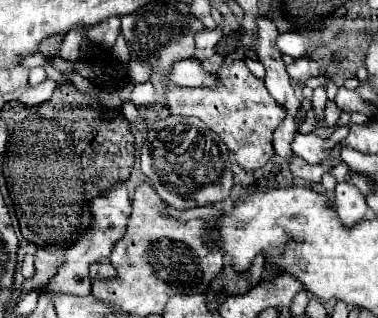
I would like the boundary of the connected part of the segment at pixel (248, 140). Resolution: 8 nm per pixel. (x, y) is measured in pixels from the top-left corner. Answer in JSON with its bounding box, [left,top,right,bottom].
[165,61,285,169]

